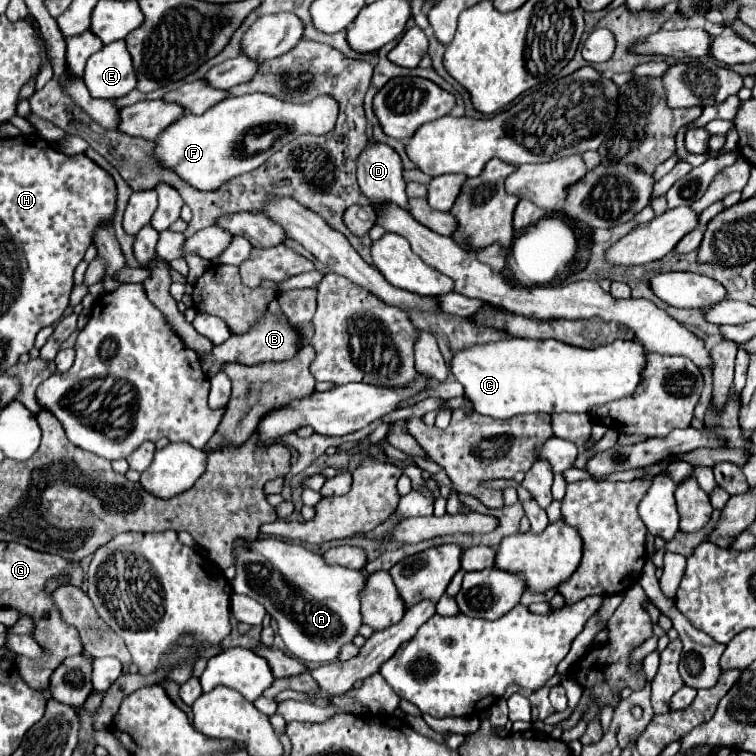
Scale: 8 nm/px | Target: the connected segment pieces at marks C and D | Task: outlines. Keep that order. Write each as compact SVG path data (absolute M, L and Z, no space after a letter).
M512 337L498 343L462 349L452 359L454 379L464 385L466 397L472 401L474 409L480 415L490 415L496 419L510 419L520 413L590 413L594 407L602 407L616 399L634 395L642 381L640 373L644 371L644 367L646 349L636 339L618 339L596 349L582 349L568 343L558 343L554 339L536 341Z
M368 141L366 149L358 157L358 185L372 205L396 203L408 209L406 183L402 179L400 155L384 143Z

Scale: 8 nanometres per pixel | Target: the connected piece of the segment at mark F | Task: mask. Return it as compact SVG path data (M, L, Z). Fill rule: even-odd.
M250 93L250 95L242 95L242 97L228 97L228 99L220 101L218 105L210 107L202 115L184 115L176 123L172 123L172 127L168 127L164 131L164 135L156 141L154 157L164 167L170 167L178 175L182 175L182 179L188 181L192 187L210 191L210 189L220 187L224 181L228 181L236 175L242 175L242 173L248 173L248 171L260 167L272 153L276 153L280 147L284 147L288 141L292 141L300 135L326 135L328 131L334 129L336 119L338 119L338 101L332 99L332 95L318 95L308 103L282 101L268 93ZM262 135L266 135L266 145L264 145L266 149L256 145L256 141Z

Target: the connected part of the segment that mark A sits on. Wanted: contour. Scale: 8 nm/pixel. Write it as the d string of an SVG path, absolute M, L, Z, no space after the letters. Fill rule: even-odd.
M260 537L252 541L252 545L246 545L242 539L236 539L232 553L236 567L236 577L232 579L234 593L248 595L268 609L268 613L278 621L278 633L284 645L292 651L296 659L330 663L332 659L336 659L338 649L354 639L358 627L362 625L358 593L364 587L364 577L360 571L346 569L340 565L326 565L322 555L308 551L298 543L288 543L272 537Z

